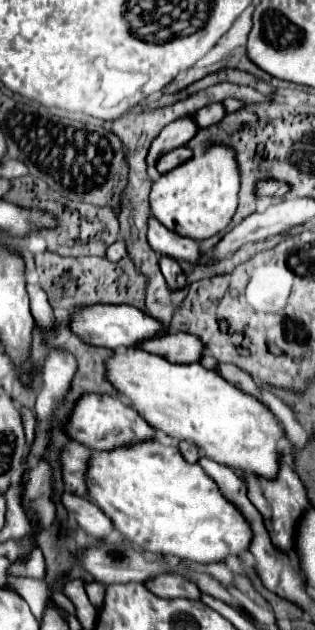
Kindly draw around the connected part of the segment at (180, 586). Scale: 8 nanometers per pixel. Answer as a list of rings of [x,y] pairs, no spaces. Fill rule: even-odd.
[[[162,573],[152,577],[144,583],[148,591],[152,591],[158,597],[188,597],[188,599],[200,599],[200,589],[190,581],[188,577],[182,577],[178,573]]]

